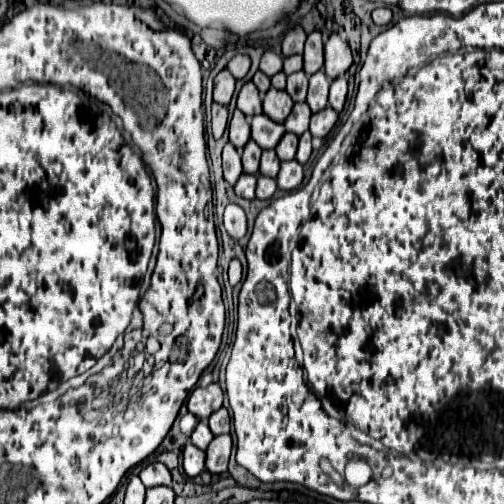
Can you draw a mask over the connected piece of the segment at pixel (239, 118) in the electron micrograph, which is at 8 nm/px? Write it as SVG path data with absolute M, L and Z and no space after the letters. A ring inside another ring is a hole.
M234 110L228 130L230 130L230 142L236 146L238 152L242 152L242 148L244 148L244 146L248 144L248 140L250 140L250 120L248 120L242 112Z

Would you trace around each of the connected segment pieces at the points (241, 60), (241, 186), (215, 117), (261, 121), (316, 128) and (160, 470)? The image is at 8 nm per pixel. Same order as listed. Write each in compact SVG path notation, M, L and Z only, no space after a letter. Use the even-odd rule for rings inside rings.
M234 56L230 62L228 62L228 70L230 74L236 78L236 80L242 80L246 76L250 68L250 58L248 56Z
M242 174L240 180L238 180L238 184L234 186L236 194L242 196L242 198L246 198L246 200L254 200L256 198L256 180L258 180L256 176Z
M214 104L212 106L212 136L214 136L214 140L222 138L226 124L228 124L228 108Z
M260 114L252 118L252 138L262 150L272 150L278 146L282 136L286 134L284 124L274 124L268 116Z
M328 106L322 112L312 114L312 122L310 122L310 134L316 138L326 138L326 134L334 128L338 120L338 114Z
M154 462L154 464L148 464L148 466L140 472L140 480L144 482L146 488L170 486L170 484L172 484L172 474L170 474L170 470L168 470L162 462Z

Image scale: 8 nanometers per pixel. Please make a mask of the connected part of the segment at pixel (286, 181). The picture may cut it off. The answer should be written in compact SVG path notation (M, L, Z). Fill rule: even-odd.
M290 160L290 162L282 162L280 172L276 176L278 188L284 192L292 192L302 184L302 166L298 164L298 160Z

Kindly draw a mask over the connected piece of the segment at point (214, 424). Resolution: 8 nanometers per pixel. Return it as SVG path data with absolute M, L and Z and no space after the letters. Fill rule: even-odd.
M220 408L218 412L214 412L210 416L210 430L216 436L230 432L230 416L228 416L228 410L226 408Z

